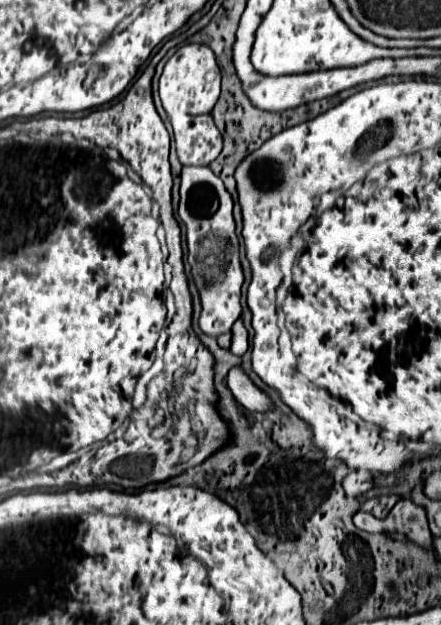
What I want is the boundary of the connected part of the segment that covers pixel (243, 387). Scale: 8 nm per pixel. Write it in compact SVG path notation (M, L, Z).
M234 367L229 371L227 385L232 394L235 395L235 399L245 409L259 411L259 413L267 413L273 409L271 397L263 389L259 389L241 367Z

